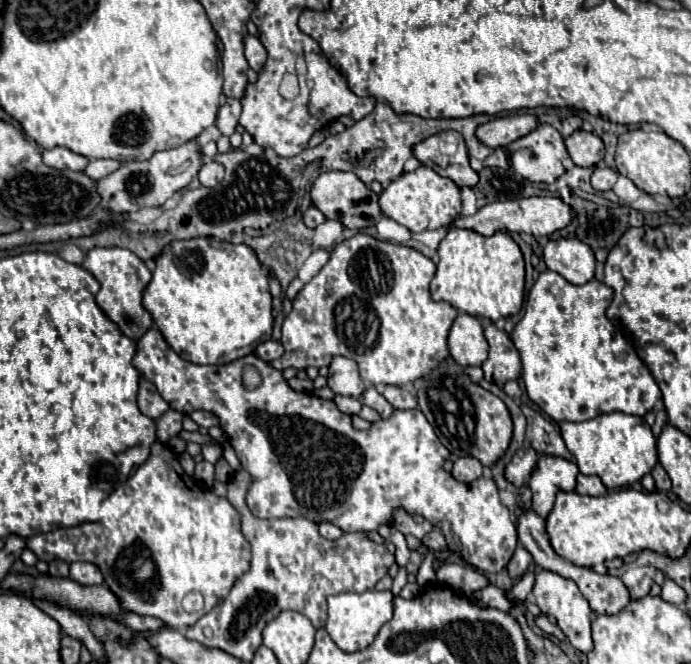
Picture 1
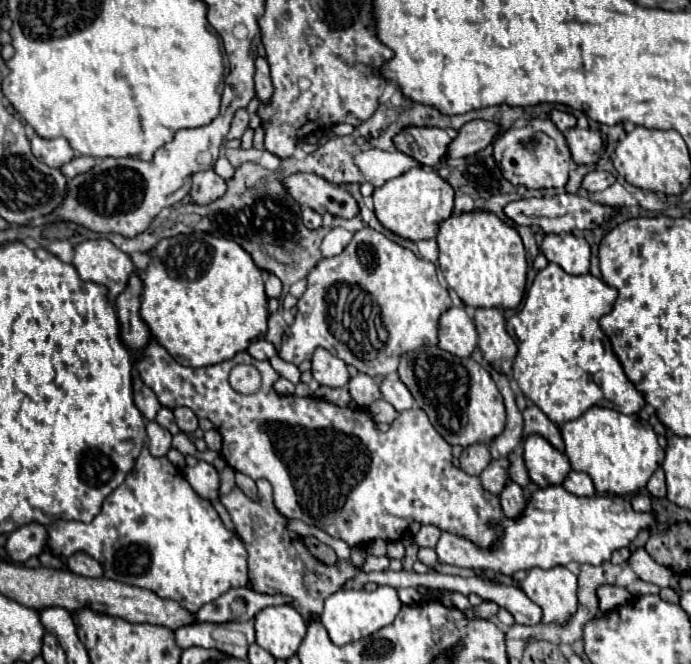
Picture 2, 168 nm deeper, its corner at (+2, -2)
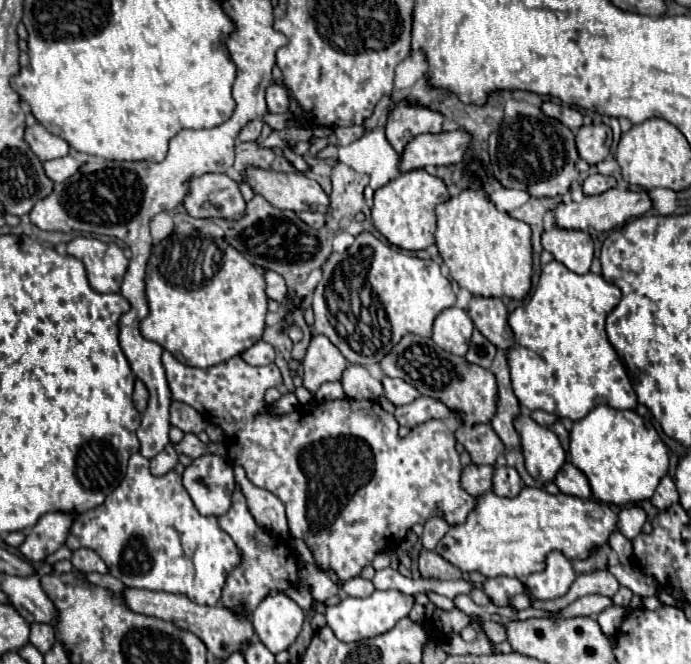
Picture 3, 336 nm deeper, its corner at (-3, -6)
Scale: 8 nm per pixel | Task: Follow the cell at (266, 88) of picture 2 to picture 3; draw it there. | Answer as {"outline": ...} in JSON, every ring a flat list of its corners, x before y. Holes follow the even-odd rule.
{"outline":[[270,84,266,90,266,104,268,104,268,112,272,114,282,114,288,112,288,94,280,84]]}

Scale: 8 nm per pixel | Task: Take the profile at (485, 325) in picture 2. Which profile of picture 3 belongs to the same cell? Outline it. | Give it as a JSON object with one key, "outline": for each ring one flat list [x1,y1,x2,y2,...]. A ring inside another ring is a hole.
{"outline":[[472,298,468,310,474,326,500,350,514,346,514,334,508,326,508,310,500,298]]}

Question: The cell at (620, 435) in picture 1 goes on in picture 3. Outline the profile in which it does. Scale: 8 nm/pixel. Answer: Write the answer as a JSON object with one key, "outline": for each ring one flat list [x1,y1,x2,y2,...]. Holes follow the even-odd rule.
{"outline":[[600,404,588,416,574,422,570,430,570,462,586,474,592,488,592,496,596,500,622,506,622,504,636,504,652,498,658,482,668,472,668,448,658,436,658,432,652,426,648,428,636,412,616,410,606,404]]}

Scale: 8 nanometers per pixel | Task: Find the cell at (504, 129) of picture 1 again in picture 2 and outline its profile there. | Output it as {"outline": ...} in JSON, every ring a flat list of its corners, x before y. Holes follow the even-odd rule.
{"outline":[[471,120,459,128,457,138,451,140,447,154,443,158,465,158,471,154,481,152,489,146,497,134,497,124,487,120]]}

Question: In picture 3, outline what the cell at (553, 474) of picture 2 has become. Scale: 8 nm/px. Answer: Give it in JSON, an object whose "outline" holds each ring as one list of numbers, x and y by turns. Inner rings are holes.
{"outline":[[528,414,516,418,516,430,522,438,522,452,526,458,526,470,538,482,552,482,566,462,558,436,544,426,538,426]]}

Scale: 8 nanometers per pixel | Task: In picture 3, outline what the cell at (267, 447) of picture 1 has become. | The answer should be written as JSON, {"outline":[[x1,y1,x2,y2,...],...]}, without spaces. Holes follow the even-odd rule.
{"outline":[[164,352,162,354,162,366,166,370,166,378,168,378,168,386,170,386,170,394,172,394,172,402,184,402,188,406,192,406,196,412,200,412,208,422,214,422,218,424,222,430,224,430,224,444,228,446,226,448,226,456,232,464,238,464,246,470,246,476,252,480,252,484,276,494,282,504,286,506,286,516,288,516,288,524,290,524,290,532,294,538,302,538,308,548,314,552,320,568,332,568,336,570,340,582,344,584,346,580,358,576,362,572,364,566,372,564,372,558,376,552,384,550,384,548,394,548,394,546,400,546,402,540,406,538,408,530,414,526,414,524,424,524,426,520,434,518,434,516,440,516,444,518,450,526,456,526,456,524,462,524,466,522,468,514,476,508,476,498,470,496,462,484,460,484,460,478,462,478,462,464,460,464,460,456,456,452,456,436,454,432,446,426,446,422,442,418,434,418,434,420,428,420,416,428,412,428,404,438,398,434,398,422,394,420,392,414,388,414,386,410,380,408,380,404,372,402,372,400,354,400,354,398,342,398,342,400,332,400,332,402,314,402,314,410,312,410,312,404,306,404,306,406,300,406,296,408,296,412,290,412,290,414,272,414,270,406,264,402,264,392,272,386,278,386,282,388,282,374,278,370,276,364,268,364,268,366,250,366,248,362,242,360,242,356,234,356,222,364,216,364,212,368,192,368,192,366,186,366,182,362,178,362,170,352]]}

